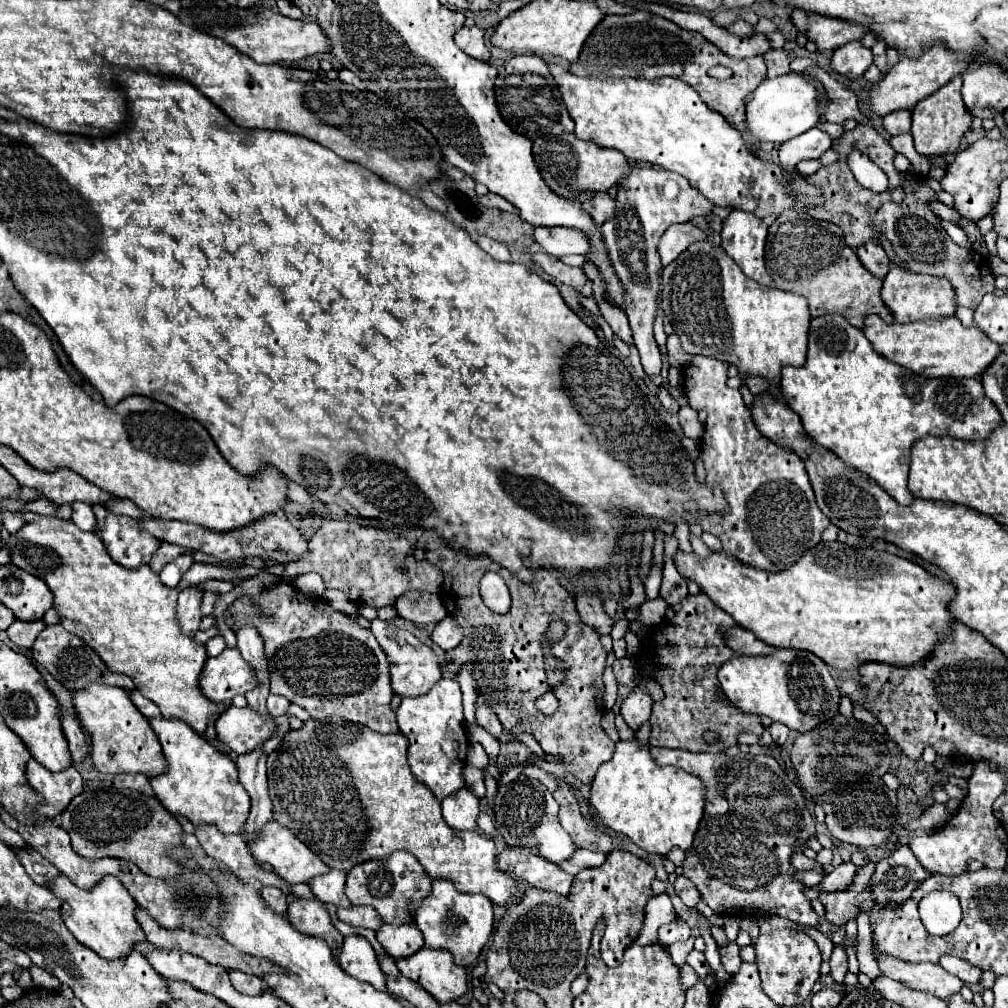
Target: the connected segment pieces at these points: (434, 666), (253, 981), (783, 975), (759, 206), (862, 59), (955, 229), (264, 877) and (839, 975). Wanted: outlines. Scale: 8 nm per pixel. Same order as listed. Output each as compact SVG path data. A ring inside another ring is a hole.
M375 619L371 621L371 633L375 635L377 643L381 645L381 649L389 659L389 677L391 677L391 685L393 685L391 689L395 695L401 695L401 697L425 695L441 679L441 665L437 655L409 631L399 629L387 621Z
M229 971L229 979L231 979L231 985L235 987L235 991L239 991L243 995L263 993L263 981L255 975L247 975L241 971Z
M781 929L769 935L759 935L755 943L757 965L763 981L763 991L779 1005L801 1005L819 979L821 953L817 943L803 931Z
M547 61L551 75L563 95L567 111L575 121L575 135L585 141L595 141L599 147L623 151L629 161L649 161L661 165L667 171L683 175L701 195L711 199L717 207L729 207L739 211L751 211L759 219L779 217L785 211L797 211L805 215L811 205L821 205L821 189L807 183L807 179L797 171L787 171L783 165L771 159L761 159L749 151L741 133L731 127L719 113L709 109L695 89L687 83L671 77L647 81L647 79L593 79L575 77L569 73L567 65L561 61Z
M851 41L835 49L831 57L831 67L835 73L843 73L849 79L861 77L873 63L871 49L865 49L859 41Z
M939 217L939 223L941 223L941 227L947 231L947 235L949 235L957 245L971 249L969 243L967 243L967 235L965 235L965 231L963 231L959 225L955 225L955 223L951 223L951 221L945 221L945 219L941 219L941 217Z
M207 825L207 827L197 827L195 837L199 839L201 847L205 849L209 857L223 861L239 879L243 879L243 883L251 885L257 893L263 887L271 885L271 887L281 889L285 895L293 897L291 887L287 885L285 879L281 879L277 873L263 871L255 863L243 835L223 835L213 825Z
M835 947L833 949L833 955L829 959L829 965L831 965L831 977L835 983L843 983L843 977L847 973L847 955L845 955L845 949L843 947Z

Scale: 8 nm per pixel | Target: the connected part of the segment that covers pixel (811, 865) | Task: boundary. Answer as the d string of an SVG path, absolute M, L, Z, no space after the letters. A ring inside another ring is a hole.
M795 851L793 855L791 855L791 867L793 869L821 869L821 865L817 863L817 861L813 861L813 859L807 859L801 851Z

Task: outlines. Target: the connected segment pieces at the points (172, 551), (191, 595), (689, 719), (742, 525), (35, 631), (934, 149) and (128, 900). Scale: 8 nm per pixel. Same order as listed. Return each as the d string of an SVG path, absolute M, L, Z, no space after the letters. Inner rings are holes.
M163 543L163 545L159 547L159 551L155 553L153 561L151 561L151 569L153 569L155 573L161 573L163 565L165 565L167 561L173 561L173 557L175 557L175 555L179 555L179 553L189 553L189 549L183 549L183 551L181 551L177 545Z
M187 587L179 593L177 601L177 621L185 635L195 635L201 623L201 597L203 591L195 587Z
M687 595L673 607L675 615L671 621L665 621L661 627L651 627L649 637L641 643L639 657L645 659L645 665L653 669L653 679L663 687L665 699L653 703L651 711L651 747L671 747L687 751L725 751L731 745L737 745L739 733L761 735L759 715L743 713L733 707L727 699L719 697L717 671L719 665L727 663L737 653L727 647L723 635L727 629L733 629L737 623L719 609L707 595ZM655 631L661 631L661 637L655 637ZM705 731L715 731L721 735L721 741L707 745L703 739Z
M693 355L689 367L685 369L685 397L689 405L697 411L705 409L709 413L705 421L705 435L701 441L701 453L703 453L703 465L707 471L707 485L719 485L725 493L725 499L729 503L729 513L713 513L699 517L699 525L703 531L713 533L721 539L723 551L731 557L737 557L745 565L751 565L755 569L763 571L779 571L789 569L803 553L811 547L815 547L821 541L821 533L827 529L829 519L821 513L821 509L815 503L813 489L807 479L807 471L803 467L803 461L793 451L785 451L783 447L775 445L767 437L763 437L749 413L749 409L743 403L743 397L739 389L727 387L727 363L711 359L711 357L699 357Z
M13 621L11 627L7 629L7 637L19 645L19 647L25 647L25 649L31 649L31 645L35 643L37 635L45 629L45 623L43 621Z
M961 75L953 77L947 85L943 85L943 89L937 89L931 97L919 101L919 105L915 105L915 109L911 111L913 115L913 125L911 125L911 135L915 141L915 149L921 155L947 155L947 153L955 153L959 147L961 137L965 135L965 131L971 125L971 115L961 99L961 85L963 79Z
M59 875L57 881L53 881L51 891L71 907L71 913L63 913L67 929L75 935L75 939L79 939L85 947L93 949L103 959L125 959L127 953L133 951L135 943L147 939L141 925L135 919L135 899L115 877L107 875L95 885L95 889L83 891L77 885L73 885L65 875Z

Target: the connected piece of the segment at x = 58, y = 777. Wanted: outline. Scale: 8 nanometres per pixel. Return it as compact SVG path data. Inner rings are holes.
M35 759L27 763L27 779L31 787L45 797L45 803L39 807L39 813L53 819L67 809L71 799L83 791L83 779L75 767L67 767L65 771L51 773Z

